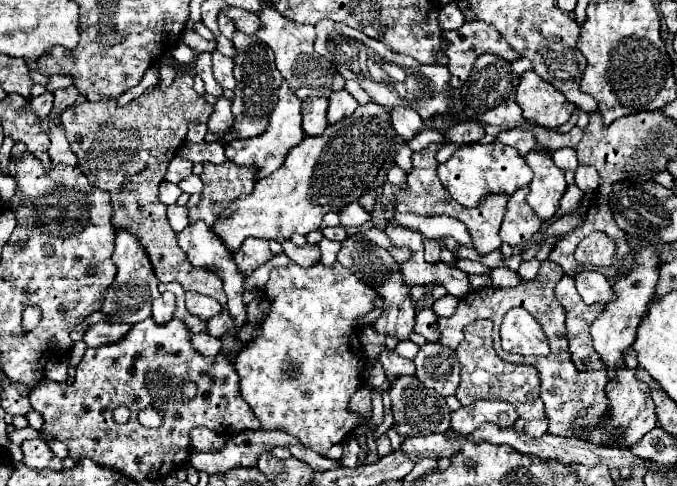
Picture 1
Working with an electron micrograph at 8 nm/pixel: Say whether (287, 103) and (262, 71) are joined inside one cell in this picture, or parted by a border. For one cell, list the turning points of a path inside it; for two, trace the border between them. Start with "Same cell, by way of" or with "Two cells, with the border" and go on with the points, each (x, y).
Two cells, with the border (235, 139), (255, 138), (267, 132), (270, 116), (278, 101), (278, 90), (280, 89), (280, 84), (283, 84), (284, 81)

